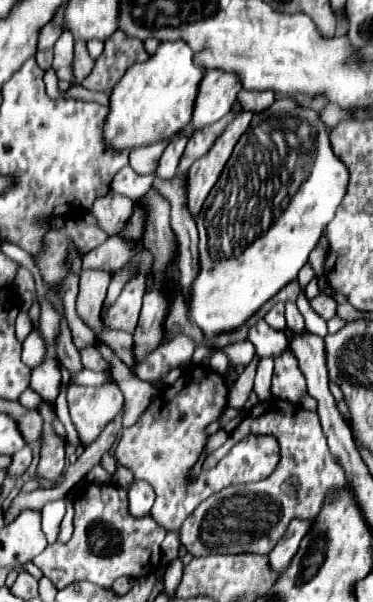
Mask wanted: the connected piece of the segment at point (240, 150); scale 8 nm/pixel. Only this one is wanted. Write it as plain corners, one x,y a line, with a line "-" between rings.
280,96
268,110
252,118
248,132
238,140
196,218
200,232
200,270
192,282
188,312
190,320
204,332
210,350
214,350
214,338
240,328
262,304
298,276
326,224
334,218
334,212
346,194
346,184
348,168
334,156
326,126
316,110
302,108
292,98

